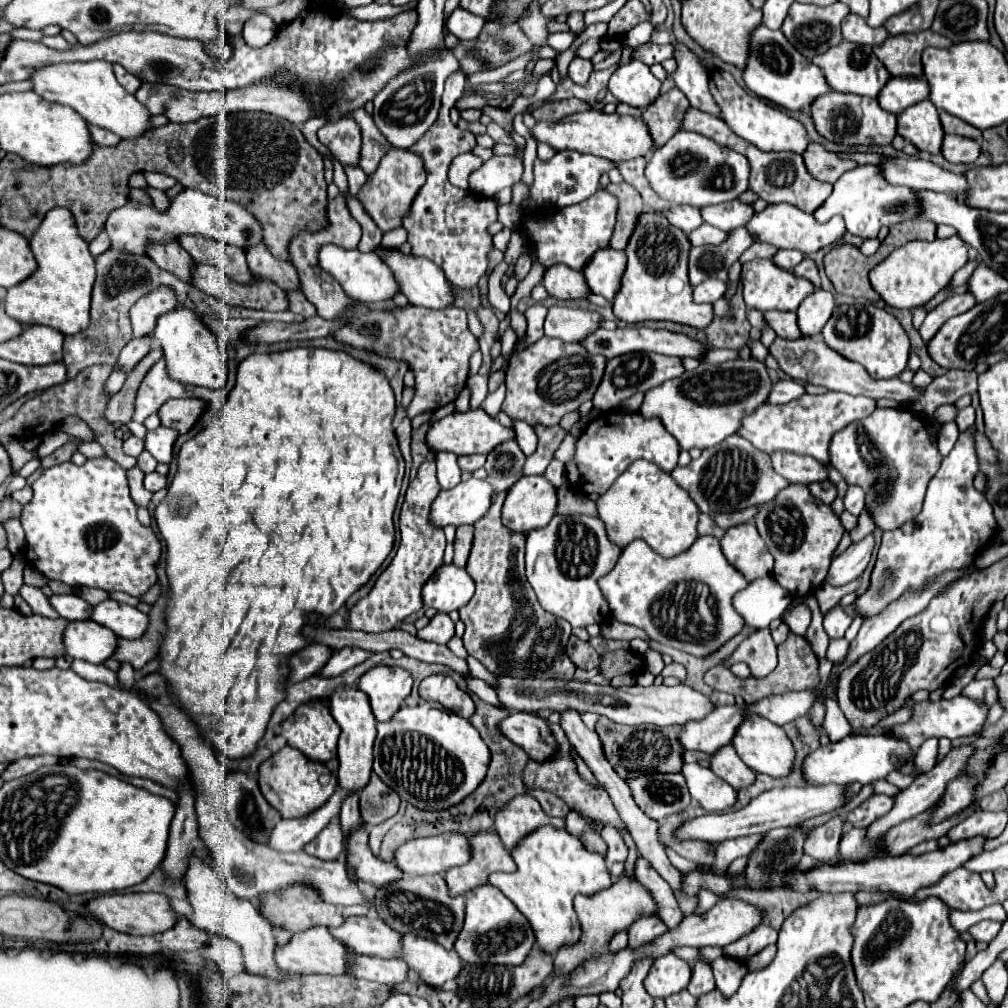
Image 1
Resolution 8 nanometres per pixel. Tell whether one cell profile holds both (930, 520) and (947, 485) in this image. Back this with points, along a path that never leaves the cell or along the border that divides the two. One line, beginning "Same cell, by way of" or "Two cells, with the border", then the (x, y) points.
Same cell, by way of (947, 503)

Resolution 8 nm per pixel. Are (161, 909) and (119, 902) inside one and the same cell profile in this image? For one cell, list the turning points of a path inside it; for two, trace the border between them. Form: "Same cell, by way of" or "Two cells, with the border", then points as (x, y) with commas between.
Same cell, by way of (140, 901)

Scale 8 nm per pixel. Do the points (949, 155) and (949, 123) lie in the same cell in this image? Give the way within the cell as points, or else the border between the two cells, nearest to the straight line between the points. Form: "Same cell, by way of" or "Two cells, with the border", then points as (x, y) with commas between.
Two cells, with the border (945, 134), (968, 137), (968, 139), (973, 139), (974, 141), (979, 142)

